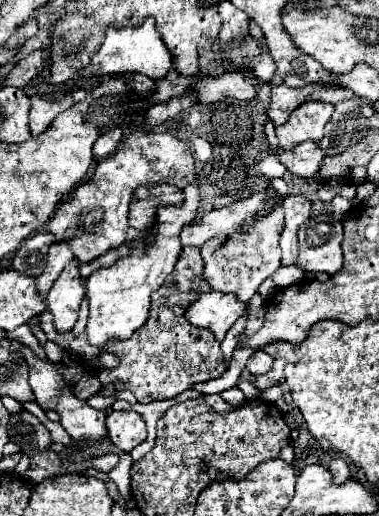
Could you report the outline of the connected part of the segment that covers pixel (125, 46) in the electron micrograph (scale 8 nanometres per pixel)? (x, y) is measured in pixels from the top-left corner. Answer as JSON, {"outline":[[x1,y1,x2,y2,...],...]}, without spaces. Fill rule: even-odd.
{"outline":[[148,17,138,27,122,27,122,29,110,27,106,31,106,39,104,39,100,51,92,57,92,63,88,67,84,67,82,73,86,77,104,77,104,75,114,75,114,73,138,71,150,79,160,79,168,73,170,67,172,67,172,55,156,31,154,19]]}

